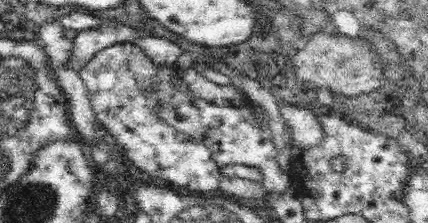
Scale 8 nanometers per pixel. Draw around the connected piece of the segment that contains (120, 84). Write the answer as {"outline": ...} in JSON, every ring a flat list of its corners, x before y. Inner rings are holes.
{"outline":[[126,41,123,43,116,42,114,44,110,44,106,46,106,48,102,48,96,52,95,56,85,64,85,66,78,71,78,75,80,75,80,79,86,88,88,89,88,94,95,110,97,119,101,122,103,126,103,133,113,139,115,139,119,144,121,144,127,152,127,158,130,159,130,162,134,164,134,166,138,167,138,170,142,170,142,172,146,172,146,174,150,174,152,178,162,178,162,180,170,181,172,184,179,186,181,188,188,188,188,190,198,190,198,191,209,191,216,190,221,186,221,180,223,179,222,173,220,172,219,164,213,159,213,154,211,150,204,146,202,143,198,143,194,139,176,131,176,129,172,129,172,127,164,124,164,122,160,121,160,119,156,118,156,115,152,113,152,106,160,102,161,99,169,96,169,79,175,74,174,68,157,68,151,61,148,56,145,56,140,48,136,47,136,45,132,44,132,41]]}

